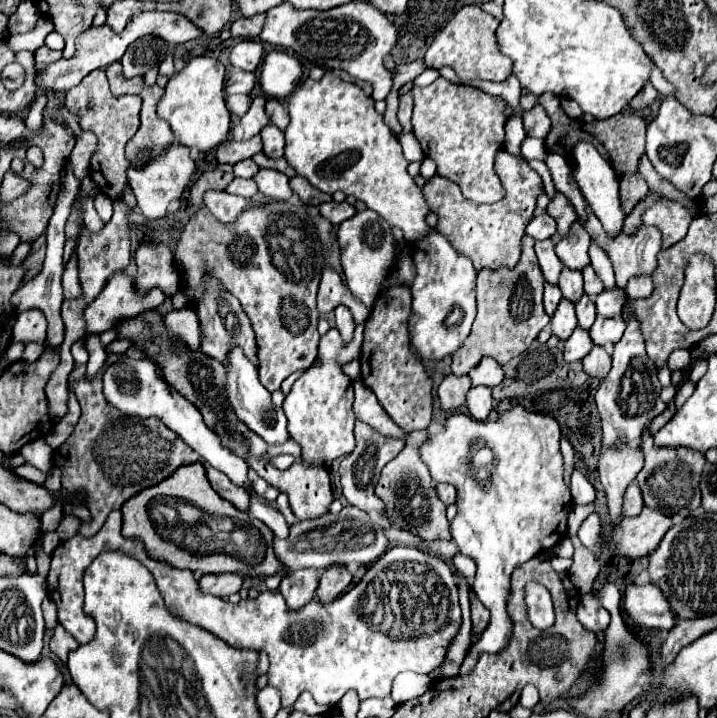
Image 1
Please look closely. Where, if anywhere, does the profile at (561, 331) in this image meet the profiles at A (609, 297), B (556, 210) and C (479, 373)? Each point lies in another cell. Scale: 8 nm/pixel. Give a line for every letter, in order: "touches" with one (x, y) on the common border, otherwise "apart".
A: apart
B: apart
C: apart

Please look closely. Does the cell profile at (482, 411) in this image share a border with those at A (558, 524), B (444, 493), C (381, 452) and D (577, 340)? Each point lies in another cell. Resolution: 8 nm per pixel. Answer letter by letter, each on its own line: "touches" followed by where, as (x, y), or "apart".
A: touches (476, 419)
B: apart
C: apart
D: apart

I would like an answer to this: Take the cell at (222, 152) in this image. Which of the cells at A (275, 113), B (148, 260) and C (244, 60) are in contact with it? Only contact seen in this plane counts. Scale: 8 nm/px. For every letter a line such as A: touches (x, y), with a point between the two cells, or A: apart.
A: apart
B: apart
C: apart

